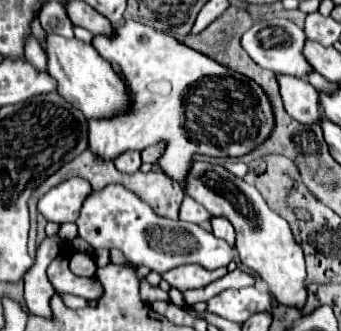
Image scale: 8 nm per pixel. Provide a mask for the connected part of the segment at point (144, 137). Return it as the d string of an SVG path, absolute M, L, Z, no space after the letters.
M126 20L124 26L116 28L112 38L94 36L92 46L124 78L132 100L140 104L140 112L132 112L132 116L120 116L120 120L88 122L88 150L98 160L116 160L116 156L120 156L122 152L142 152L150 144L164 140L168 146L158 162L168 176L182 182L182 174L188 170L190 164L190 154L208 154L214 158L240 158L264 144L276 126L272 102L254 80L248 80L242 74L218 64L210 56L192 50L190 46L178 42L170 34L158 32L134 20Z

